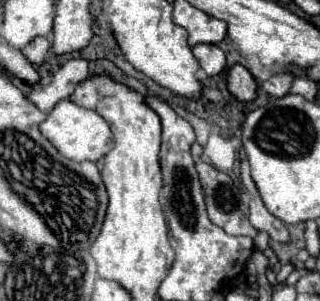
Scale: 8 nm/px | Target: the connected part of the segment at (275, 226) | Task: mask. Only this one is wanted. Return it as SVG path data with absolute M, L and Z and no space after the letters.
M240 151L240 157L242 157L242 183L250 193L250 223L258 231L268 233L270 239L274 239L278 243L290 243L290 233L288 233L286 225L264 207L260 193L258 193L258 189L250 177L250 169L248 169L248 161L246 161L244 151Z

